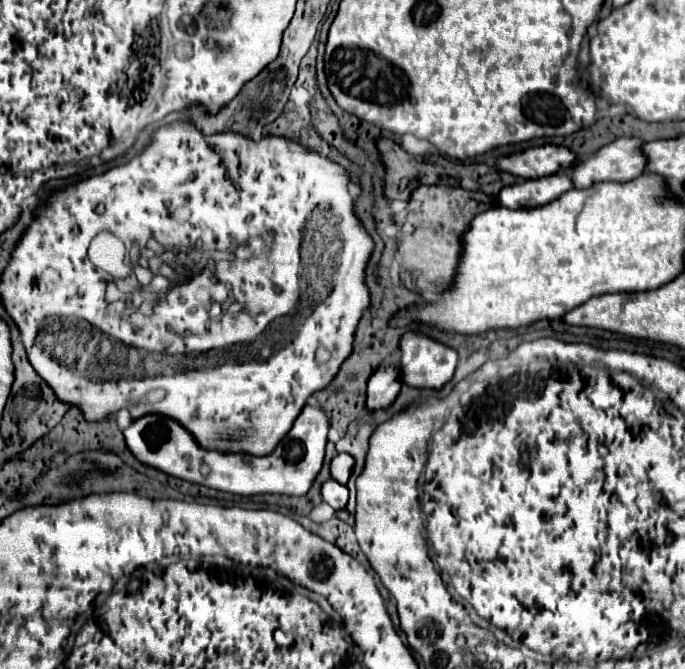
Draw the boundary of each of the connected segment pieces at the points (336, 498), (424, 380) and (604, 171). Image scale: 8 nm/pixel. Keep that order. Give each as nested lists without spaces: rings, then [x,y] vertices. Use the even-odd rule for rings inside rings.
[[[327,480],[327,482],[323,484],[323,488],[321,488],[321,496],[323,496],[323,500],[325,500],[329,506],[333,506],[335,510],[341,510],[341,508],[345,508],[345,504],[347,504],[349,490],[347,490],[347,486],[343,486],[343,484],[335,482],[335,480]]]
[[[407,332],[401,338],[401,374],[407,386],[441,388],[451,380],[457,352],[423,332]]]
[[[619,138],[603,146],[593,156],[579,160],[573,168],[575,188],[591,188],[597,182],[627,182],[647,170],[645,154],[641,154],[643,140]]]

